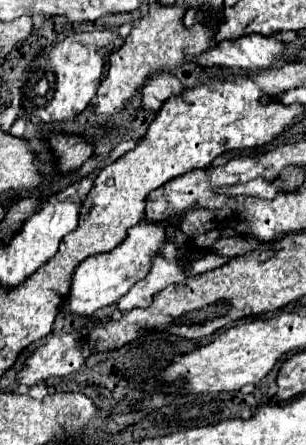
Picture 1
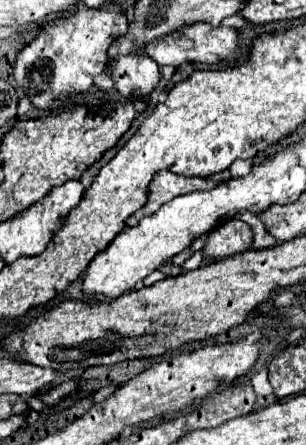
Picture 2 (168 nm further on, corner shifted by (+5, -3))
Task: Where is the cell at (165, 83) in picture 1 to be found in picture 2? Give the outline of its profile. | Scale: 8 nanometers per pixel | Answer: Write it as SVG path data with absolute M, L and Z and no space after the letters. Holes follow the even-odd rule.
M126 55L116 63L116 89L128 99L146 99L160 83L160 69L148 55Z

